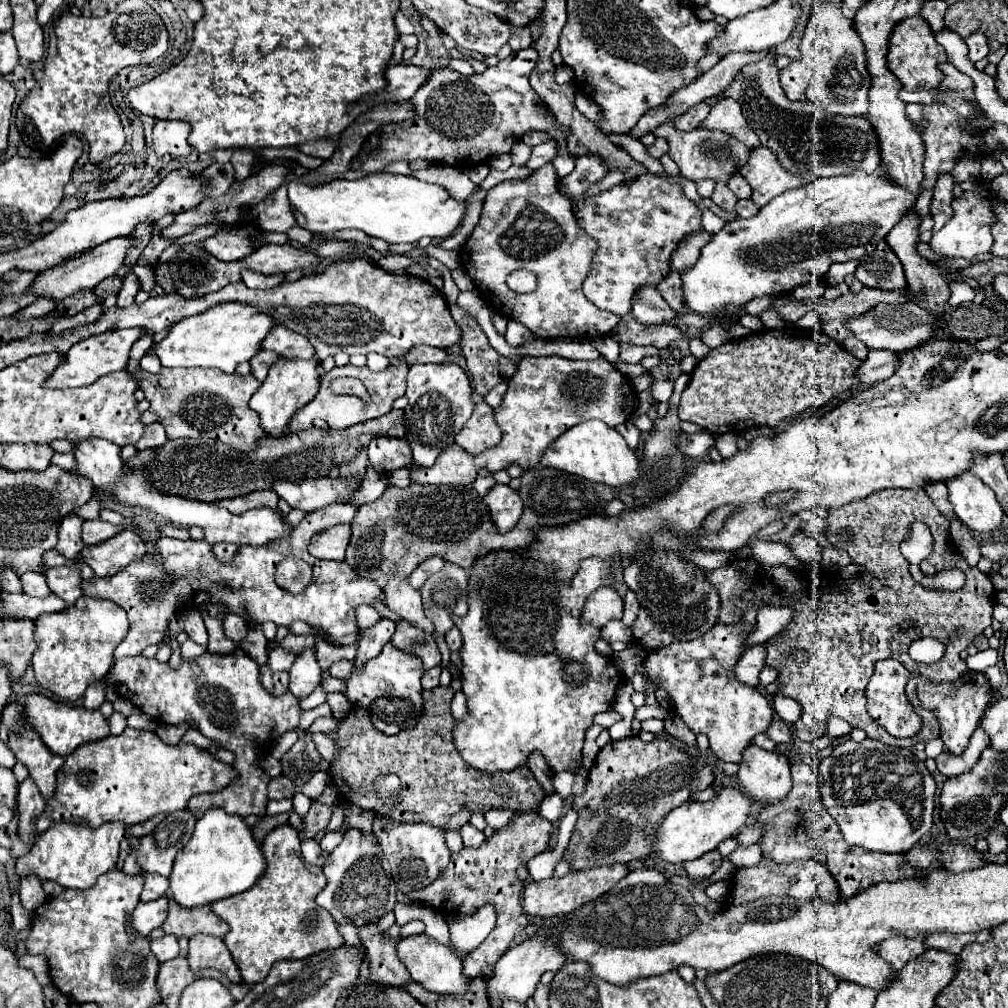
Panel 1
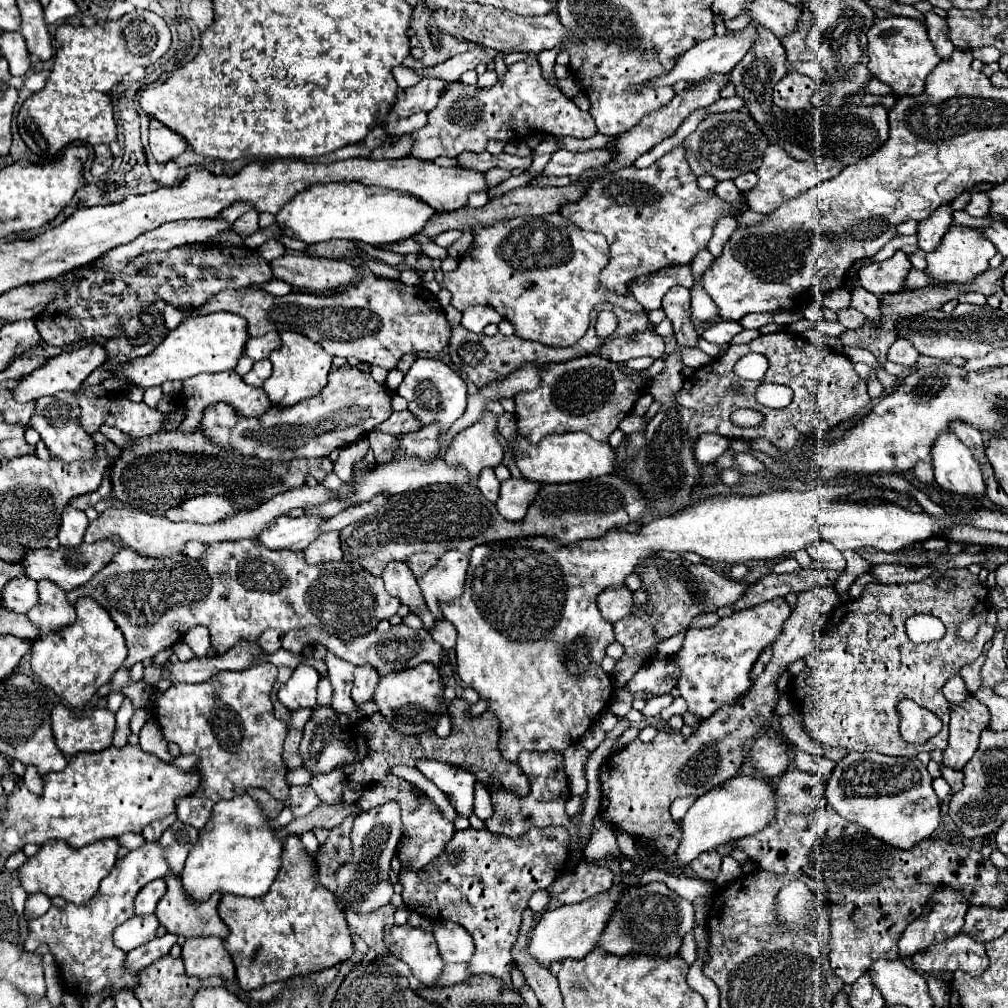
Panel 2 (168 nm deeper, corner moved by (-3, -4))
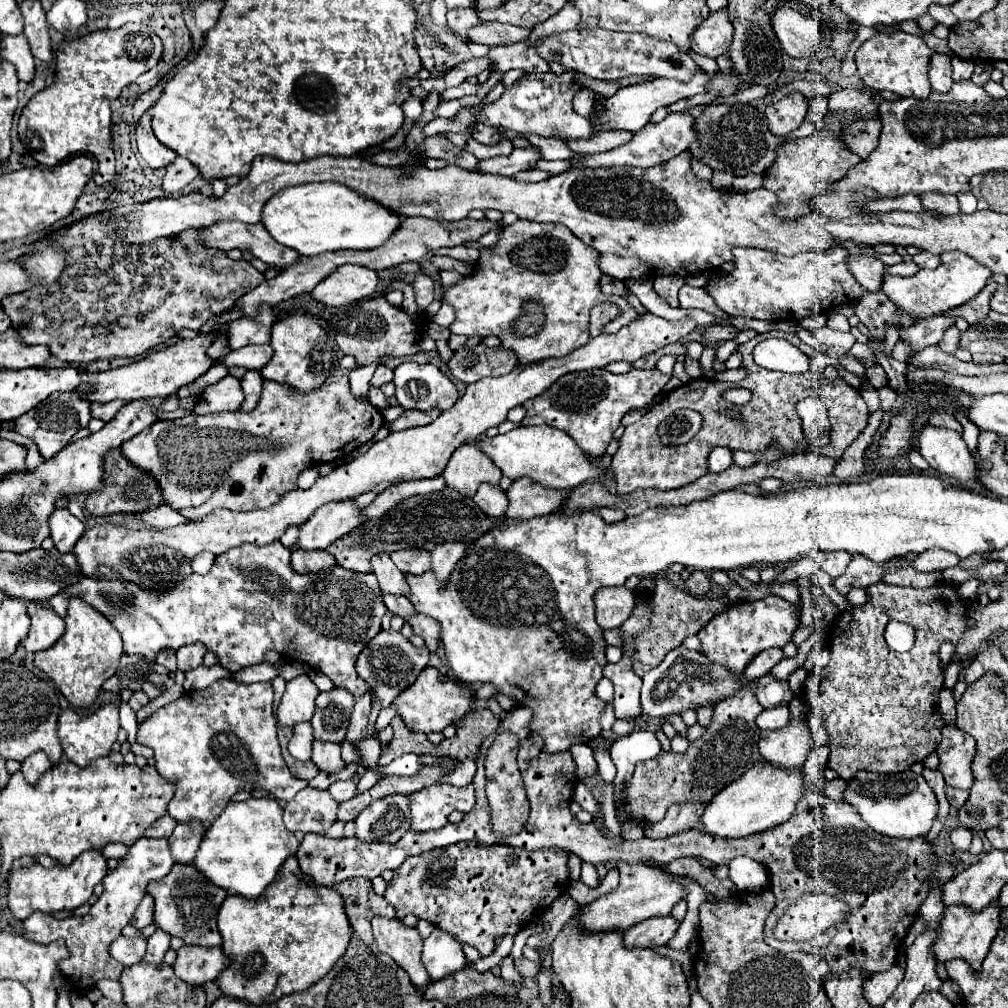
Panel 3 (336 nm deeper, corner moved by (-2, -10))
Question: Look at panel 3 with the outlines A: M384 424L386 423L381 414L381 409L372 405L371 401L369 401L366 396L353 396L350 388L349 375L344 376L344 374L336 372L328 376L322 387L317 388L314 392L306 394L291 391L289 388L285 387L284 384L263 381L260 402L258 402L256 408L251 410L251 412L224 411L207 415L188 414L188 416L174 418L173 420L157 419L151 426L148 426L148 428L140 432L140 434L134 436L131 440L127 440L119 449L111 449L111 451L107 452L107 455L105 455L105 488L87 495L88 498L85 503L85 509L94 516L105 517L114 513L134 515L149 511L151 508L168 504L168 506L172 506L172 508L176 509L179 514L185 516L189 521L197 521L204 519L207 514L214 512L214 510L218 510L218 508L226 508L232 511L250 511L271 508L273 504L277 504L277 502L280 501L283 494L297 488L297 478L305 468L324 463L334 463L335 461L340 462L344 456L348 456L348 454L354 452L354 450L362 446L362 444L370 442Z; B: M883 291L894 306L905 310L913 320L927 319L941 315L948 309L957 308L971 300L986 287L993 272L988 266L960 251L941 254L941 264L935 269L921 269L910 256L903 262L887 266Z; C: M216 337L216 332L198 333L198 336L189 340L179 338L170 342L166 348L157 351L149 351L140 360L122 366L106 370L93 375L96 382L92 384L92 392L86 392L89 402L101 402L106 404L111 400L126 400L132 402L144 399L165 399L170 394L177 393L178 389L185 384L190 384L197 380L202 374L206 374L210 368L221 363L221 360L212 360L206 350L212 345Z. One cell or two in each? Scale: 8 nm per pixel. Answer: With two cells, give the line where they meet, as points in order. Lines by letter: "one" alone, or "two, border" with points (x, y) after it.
A: two, border (118, 449), (155, 480), (161, 487), (165, 503)
B: two, border (920, 269), (909, 276), (886, 273)
C: one

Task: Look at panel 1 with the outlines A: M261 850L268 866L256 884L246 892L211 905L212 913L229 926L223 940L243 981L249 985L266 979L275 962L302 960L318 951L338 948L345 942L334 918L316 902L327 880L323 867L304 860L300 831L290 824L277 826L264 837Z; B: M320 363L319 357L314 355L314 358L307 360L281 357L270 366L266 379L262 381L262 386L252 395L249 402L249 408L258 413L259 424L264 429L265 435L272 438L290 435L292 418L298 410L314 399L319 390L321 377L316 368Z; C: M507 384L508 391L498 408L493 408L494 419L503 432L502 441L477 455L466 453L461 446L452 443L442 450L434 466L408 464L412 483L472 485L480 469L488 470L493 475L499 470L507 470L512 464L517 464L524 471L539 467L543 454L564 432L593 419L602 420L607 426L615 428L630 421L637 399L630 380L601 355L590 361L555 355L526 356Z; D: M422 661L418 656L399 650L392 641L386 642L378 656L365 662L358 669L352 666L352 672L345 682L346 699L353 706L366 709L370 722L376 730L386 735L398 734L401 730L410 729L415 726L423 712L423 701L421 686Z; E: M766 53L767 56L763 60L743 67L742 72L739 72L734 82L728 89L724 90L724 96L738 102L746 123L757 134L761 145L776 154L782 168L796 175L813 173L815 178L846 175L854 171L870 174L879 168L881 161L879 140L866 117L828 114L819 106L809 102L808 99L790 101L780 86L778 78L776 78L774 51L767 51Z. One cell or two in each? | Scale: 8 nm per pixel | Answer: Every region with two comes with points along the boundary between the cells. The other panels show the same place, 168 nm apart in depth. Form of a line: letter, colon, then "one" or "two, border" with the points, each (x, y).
A: one
B: one
C: one
D: one
E: one

